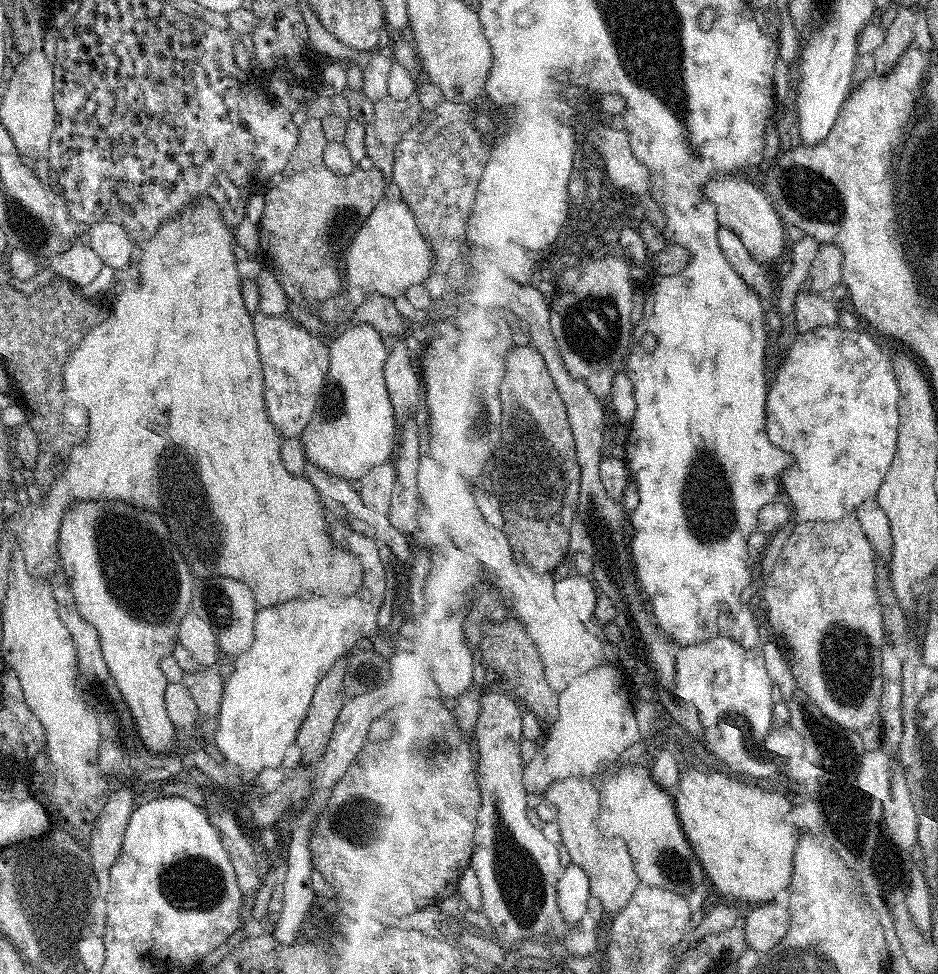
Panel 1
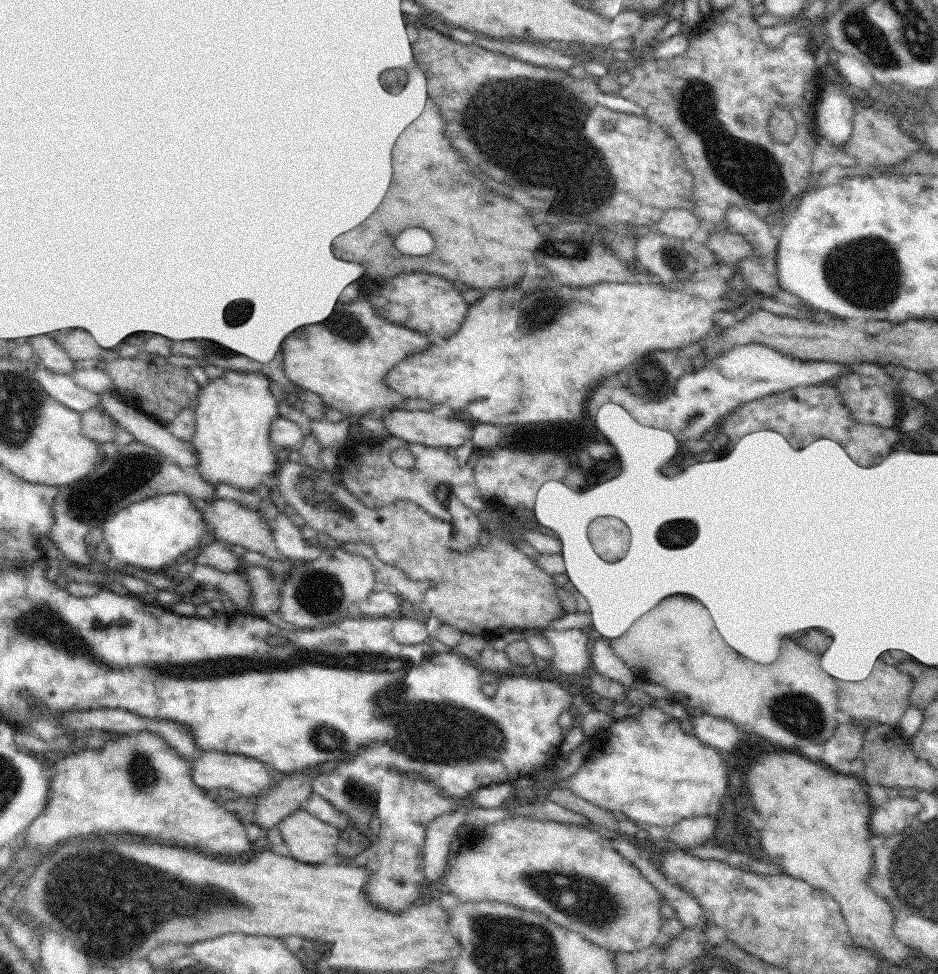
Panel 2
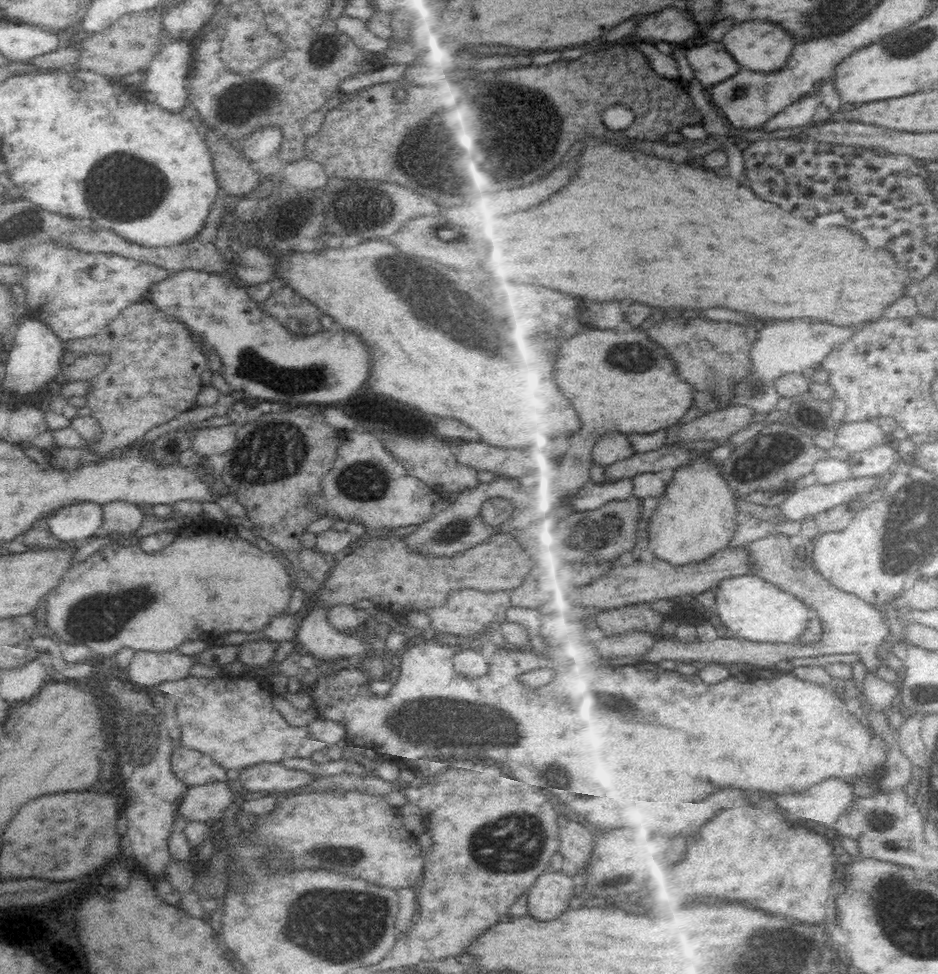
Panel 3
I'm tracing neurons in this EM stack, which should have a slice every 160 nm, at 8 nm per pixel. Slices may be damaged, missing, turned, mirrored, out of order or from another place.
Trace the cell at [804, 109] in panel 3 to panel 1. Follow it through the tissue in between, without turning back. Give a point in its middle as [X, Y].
[80, 264]

